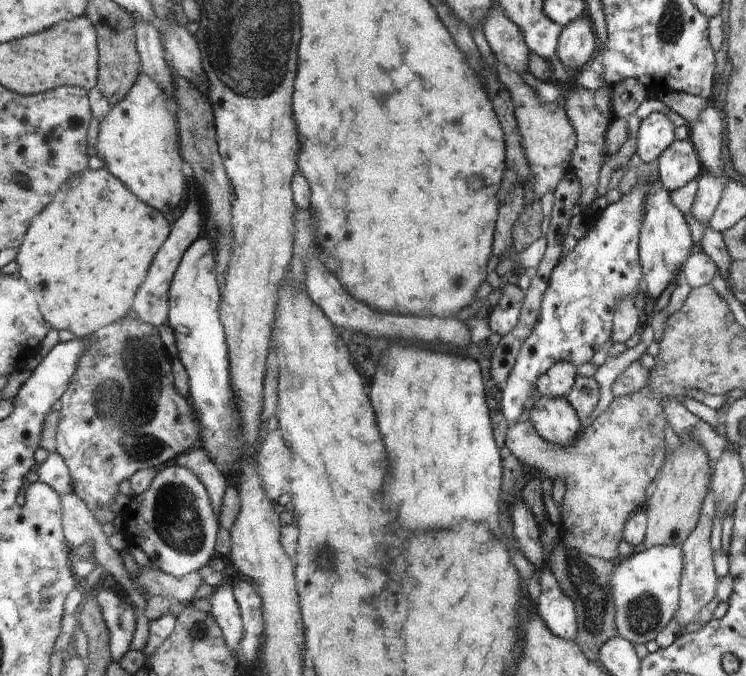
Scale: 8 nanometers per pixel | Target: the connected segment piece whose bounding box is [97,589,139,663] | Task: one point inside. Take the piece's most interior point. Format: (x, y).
(122, 617)

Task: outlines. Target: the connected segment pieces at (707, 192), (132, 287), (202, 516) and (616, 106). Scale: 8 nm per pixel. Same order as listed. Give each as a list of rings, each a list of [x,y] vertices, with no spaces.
[[[710,172],[702,173],[698,177],[697,193],[690,214],[698,222],[708,224],[714,214],[714,210],[722,198],[722,192],[725,192],[727,182],[722,182]]]
[[[106,166],[98,170],[89,169],[86,172],[82,172],[81,175],[73,175],[73,178],[58,192],[57,199],[54,200],[52,204],[49,204],[49,207],[34,220],[33,226],[26,235],[25,243],[22,245],[22,248],[19,249],[17,261],[21,266],[20,276],[29,280],[30,288],[33,288],[33,291],[37,293],[38,298],[40,298],[42,312],[45,313],[46,320],[53,325],[53,328],[70,330],[78,338],[86,339],[100,331],[101,328],[122,321],[130,314],[130,310],[132,310],[134,306],[134,295],[138,288],[140,288],[140,284],[144,282],[154,255],[158,252],[162,244],[164,244],[169,234],[170,226],[168,226],[166,218],[162,216],[162,212],[157,208],[152,208],[152,206],[146,204],[146,202],[142,202],[125,181],[120,180],[120,178],[113,172],[110,172],[110,169]]]
[[[171,462],[158,469],[146,492],[132,495],[134,520],[126,518],[124,532],[130,545],[142,548],[158,571],[176,578],[190,575],[206,566],[214,554],[218,522],[204,482],[189,468]]]
[[[626,79],[621,83],[616,83],[610,89],[612,101],[612,119],[624,119],[627,121],[630,114],[644,100],[648,98],[648,89],[639,80]]]

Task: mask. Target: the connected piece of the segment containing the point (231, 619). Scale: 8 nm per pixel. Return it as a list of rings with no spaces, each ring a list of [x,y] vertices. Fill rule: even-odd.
[[[227,583],[217,586],[209,601],[212,605],[210,613],[217,619],[230,652],[236,655],[240,650],[245,630],[240,605],[233,593],[233,586]]]

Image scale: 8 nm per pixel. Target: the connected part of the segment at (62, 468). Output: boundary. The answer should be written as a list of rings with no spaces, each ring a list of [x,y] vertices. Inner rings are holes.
[[[50,453],[49,457],[37,467],[37,471],[39,480],[54,487],[61,496],[77,492],[74,476],[62,454]]]

